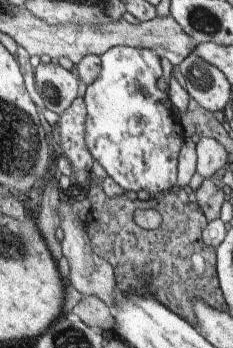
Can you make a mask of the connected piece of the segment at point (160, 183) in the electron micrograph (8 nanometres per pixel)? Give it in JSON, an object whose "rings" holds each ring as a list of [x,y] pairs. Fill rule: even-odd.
{"rings":[[[112,46],[100,59],[100,75],[84,97],[89,152],[122,189],[144,189],[151,196],[176,189],[178,153],[186,135],[179,118],[164,106],[169,95],[156,86],[162,77],[160,58],[148,48]],[[138,86],[146,87],[148,95],[143,95]]]}

